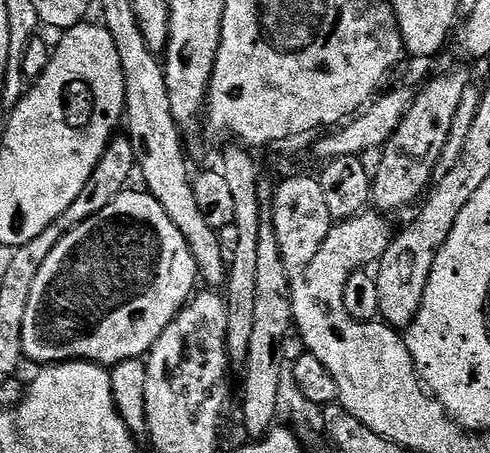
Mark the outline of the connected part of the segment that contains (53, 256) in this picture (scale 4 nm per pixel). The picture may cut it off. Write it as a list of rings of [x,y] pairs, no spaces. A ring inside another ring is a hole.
[[[140,191],[119,193],[99,214],[72,228],[43,258],[31,286],[31,298],[27,298],[27,314],[23,314],[21,350],[26,361],[48,366],[66,360],[90,360],[112,366],[144,357],[194,295],[199,269],[193,249],[157,199],[148,191]]]

